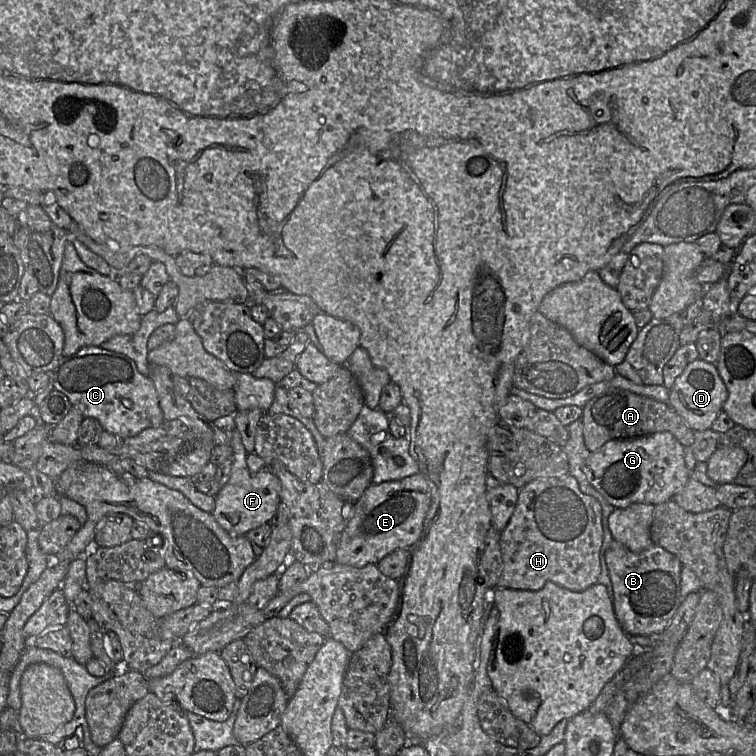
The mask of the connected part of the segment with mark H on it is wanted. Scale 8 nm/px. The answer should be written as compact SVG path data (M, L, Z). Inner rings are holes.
M572 475L538 478L519 489L515 510L501 532L503 568L495 588L537 591L547 582L573 592L582 592L598 583L601 573L600 549L603 541L602 507L584 494Z

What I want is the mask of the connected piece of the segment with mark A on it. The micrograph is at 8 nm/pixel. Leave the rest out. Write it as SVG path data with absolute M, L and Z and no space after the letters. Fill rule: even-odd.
M613 388L590 399L583 407L583 439L586 448L595 452L614 439L634 439L656 432L670 432L684 447L694 443L694 430L669 405L631 391Z

